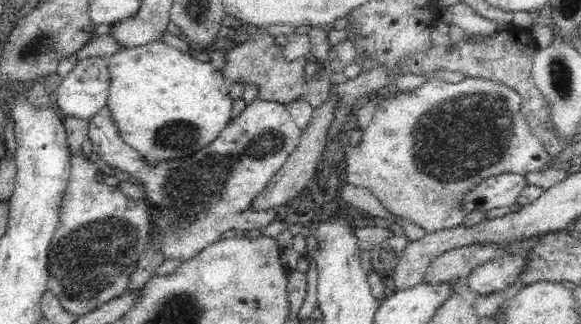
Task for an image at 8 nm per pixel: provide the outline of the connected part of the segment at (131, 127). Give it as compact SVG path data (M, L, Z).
M150 41L140 47L117 51L107 63L110 84L105 106L124 143L140 153L149 165L194 155L212 143L231 121L233 100L229 94L230 83L224 78L223 71L216 71L209 62L196 60L189 52L184 53L162 41Z

